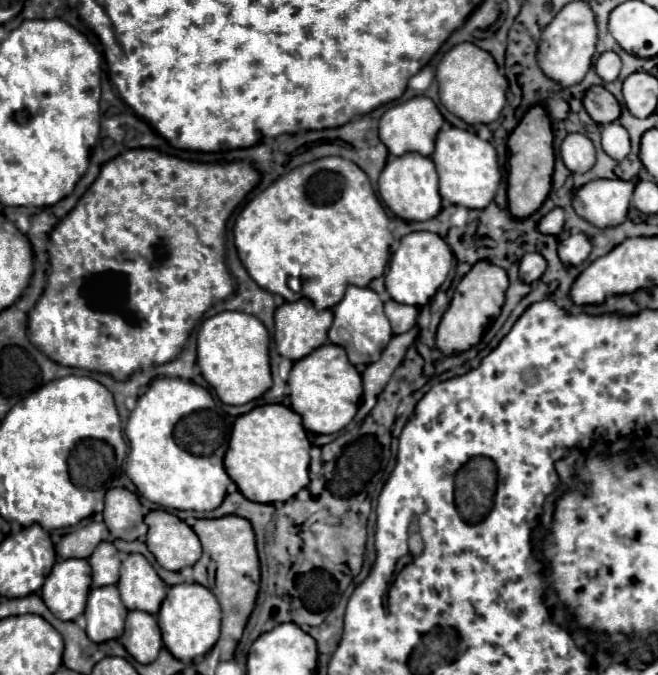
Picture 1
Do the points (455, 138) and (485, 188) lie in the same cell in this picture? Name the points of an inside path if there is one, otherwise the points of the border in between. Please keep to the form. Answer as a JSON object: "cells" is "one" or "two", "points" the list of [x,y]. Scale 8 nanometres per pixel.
{"cells":"one","points":[[467,161]]}

